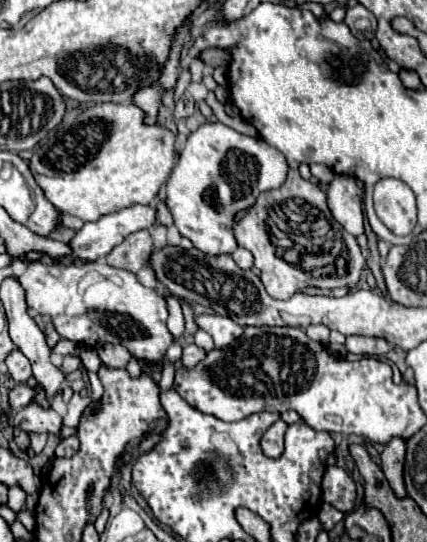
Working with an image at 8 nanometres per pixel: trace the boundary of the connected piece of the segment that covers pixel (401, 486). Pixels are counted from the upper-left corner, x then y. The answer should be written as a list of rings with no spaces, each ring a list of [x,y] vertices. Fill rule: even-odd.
[[[395,437],[385,445],[385,451],[381,453],[381,469],[393,489],[393,493],[403,499],[407,497],[405,483],[403,483],[403,463],[405,463],[405,441]]]

